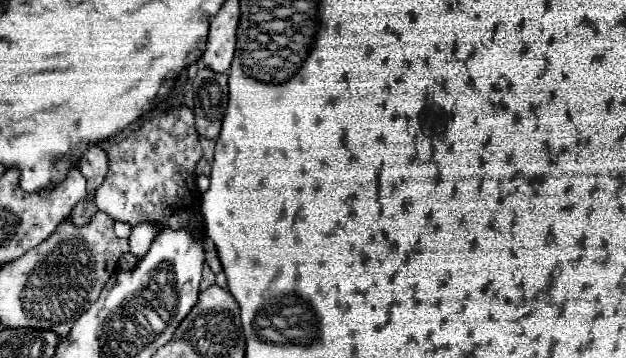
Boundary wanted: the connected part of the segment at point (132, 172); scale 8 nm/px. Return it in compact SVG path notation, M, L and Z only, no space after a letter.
M179 105L175 111L155 115L151 121L143 123L127 139L117 143L117 153L109 155L109 171L101 187L95 191L93 201L99 211L105 211L115 221L129 223L131 227L139 223L163 225L159 229L191 229L203 235L203 215L201 215L201 193L197 191L195 165L203 157L199 135L195 131L193 111L187 105Z

